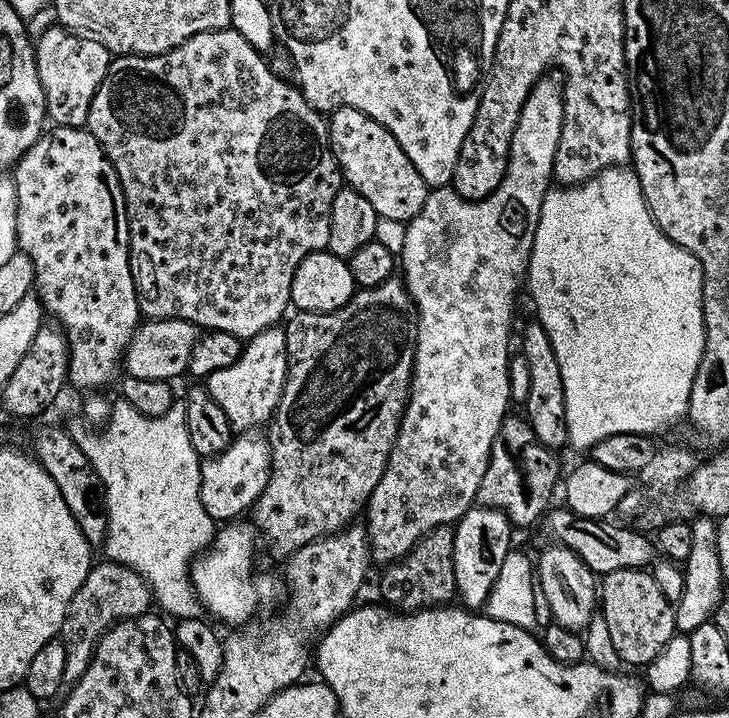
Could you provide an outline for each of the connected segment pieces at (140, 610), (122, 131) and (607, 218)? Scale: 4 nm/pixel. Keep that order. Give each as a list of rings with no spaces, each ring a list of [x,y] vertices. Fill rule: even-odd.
[[[103,563],[93,567],[82,590],[72,596],[70,606],[64,613],[64,624],[58,633],[59,643],[64,645],[68,655],[67,679],[72,682],[81,680],[86,674],[100,640],[117,622],[147,616],[154,608],[153,590],[144,577],[123,564]]]
[[[235,30],[213,31],[198,34],[196,37],[190,38],[181,48],[176,48],[173,52],[169,52],[166,56],[149,56],[147,58],[136,58],[131,61],[129,68],[124,68],[120,73],[115,73],[112,84],[112,101],[108,104],[108,112],[103,112],[100,106],[93,107],[90,117],[90,131],[95,136],[97,142],[104,147],[104,153],[112,161],[112,165],[116,168],[116,173],[120,179],[120,185],[124,187],[124,197],[128,203],[128,225],[132,231],[132,276],[136,280],[136,294],[140,297],[140,310],[145,317],[148,316],[152,322],[164,320],[185,320],[192,324],[196,324],[201,330],[207,330],[209,333],[224,333],[226,335],[234,335],[243,342],[252,342],[263,334],[267,328],[272,328],[280,320],[280,315],[287,308],[290,308],[292,299],[292,283],[296,277],[298,266],[302,266],[302,262],[316,252],[326,252],[332,247],[332,211],[334,210],[334,198],[342,187],[342,173],[340,164],[336,161],[336,153],[332,151],[330,143],[330,128],[326,123],[325,117],[317,112],[315,108],[309,104],[305,98],[303,91],[299,87],[287,84],[284,80],[279,80],[274,73],[268,69],[268,64],[263,60],[261,49],[255,48],[250,41]]]
[[[624,166],[609,168],[579,186],[549,189],[543,201],[536,241],[532,247],[530,276],[536,279],[536,284],[544,295],[536,300],[536,308],[540,311],[538,320],[548,331],[558,366],[561,368],[565,404],[563,423],[566,425],[567,439],[576,448],[599,449],[605,442],[613,438],[625,438],[624,436],[656,436],[659,432],[666,431],[671,424],[678,423],[680,419],[684,420],[689,415],[691,392],[694,390],[696,376],[703,365],[704,353],[707,350],[708,334],[704,321],[705,281],[702,266],[694,254],[690,254],[682,245],[675,244],[666,235],[644,198],[640,177],[635,171],[628,169],[627,172],[626,169],[628,168]]]

